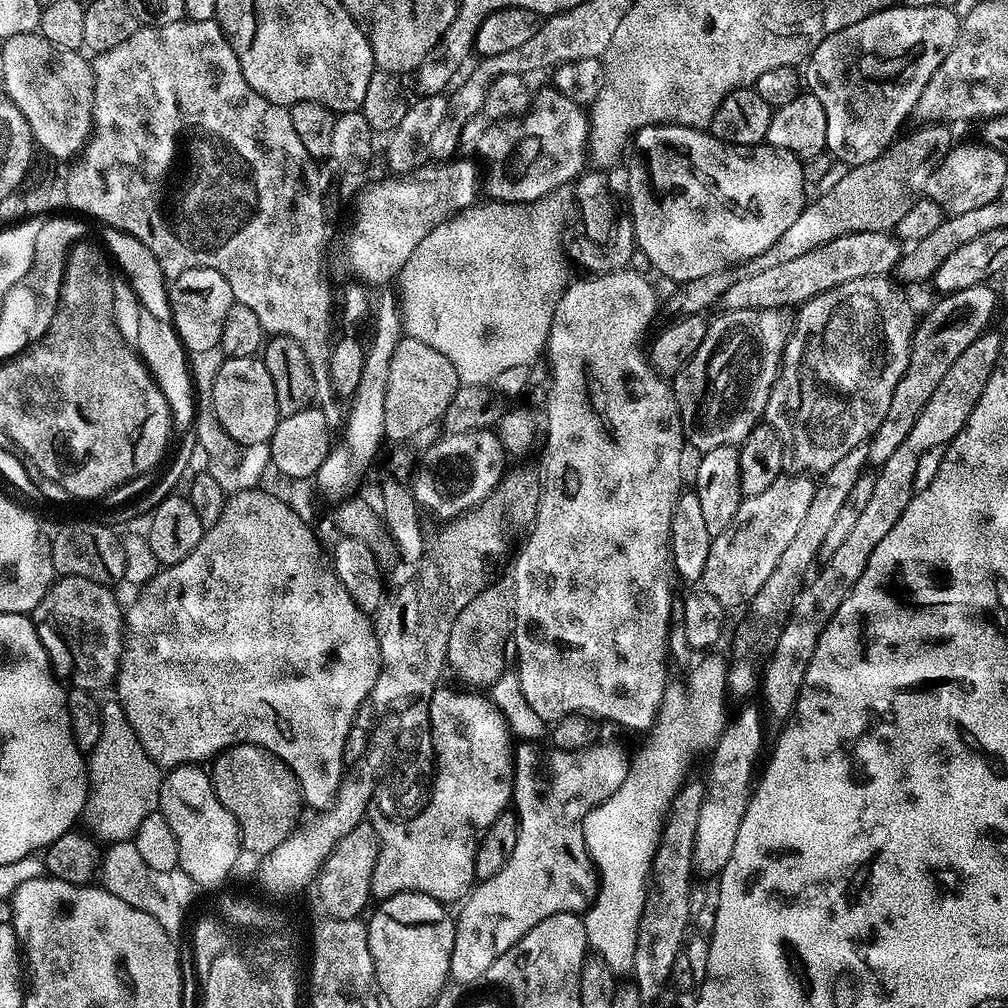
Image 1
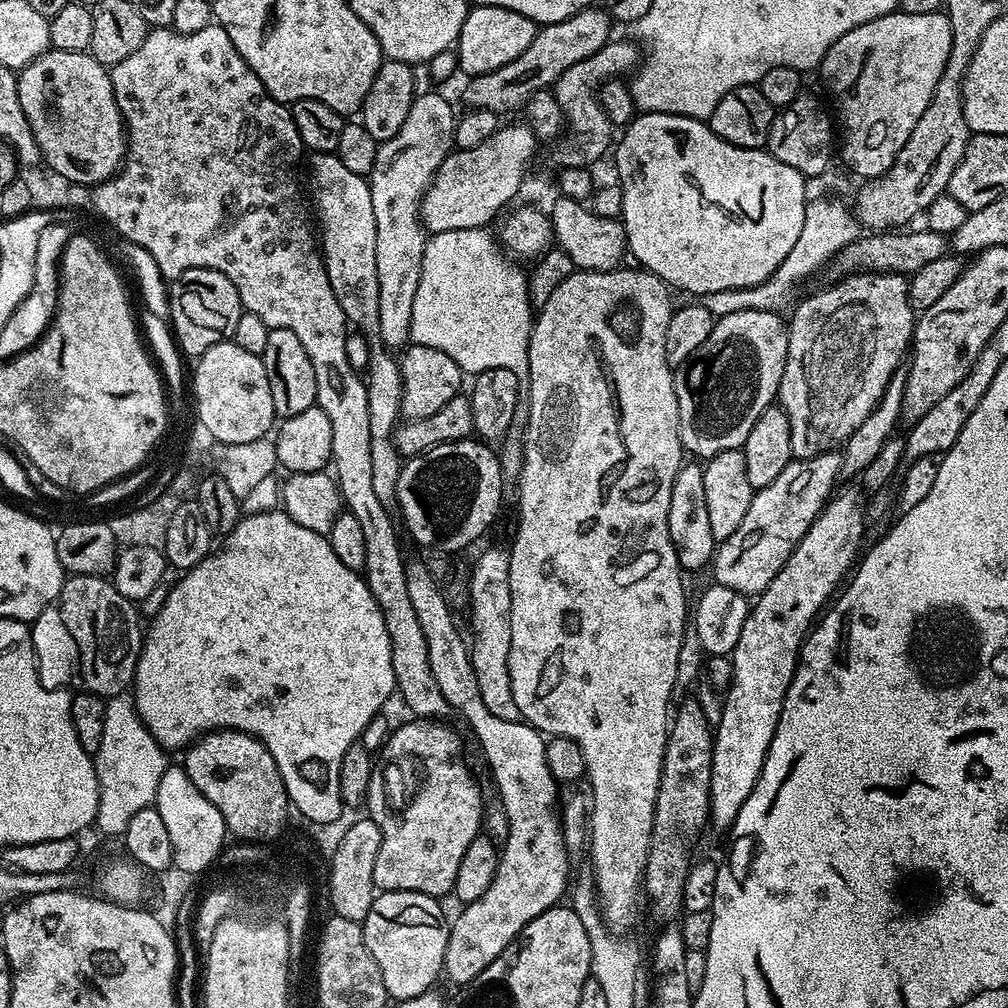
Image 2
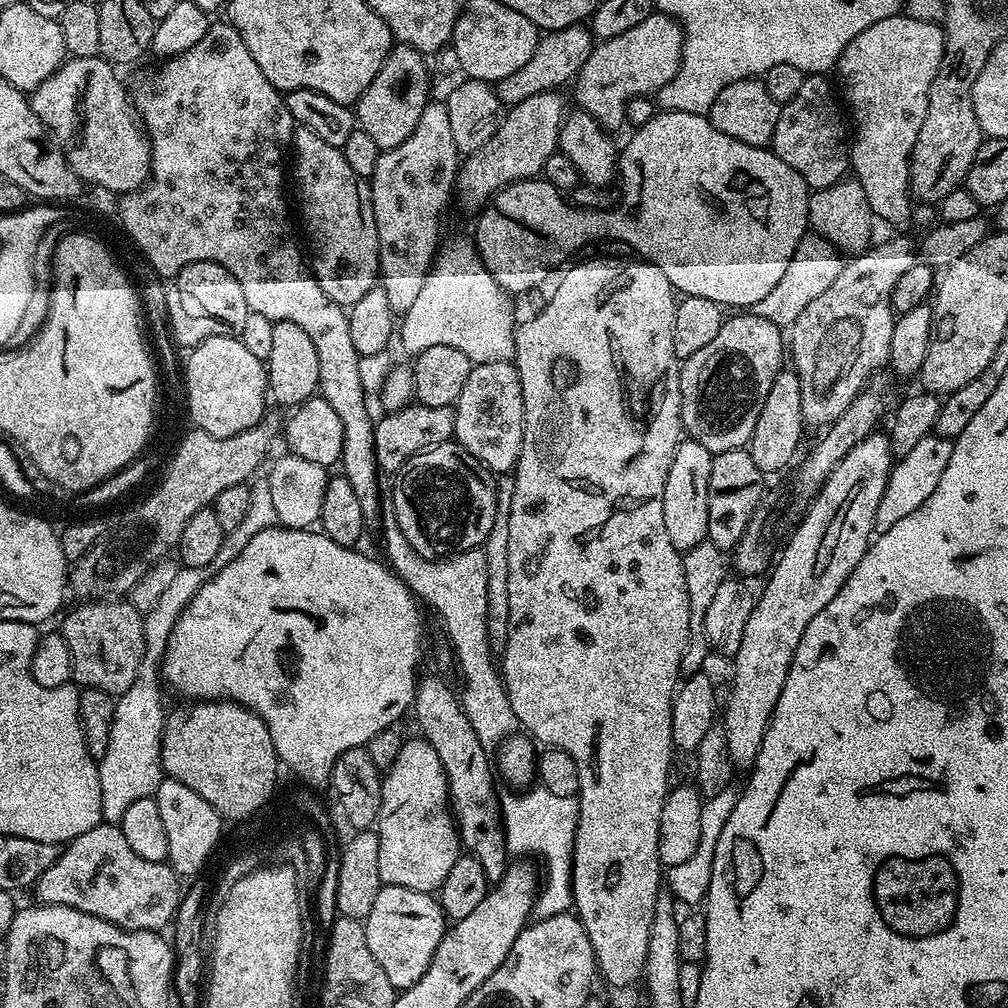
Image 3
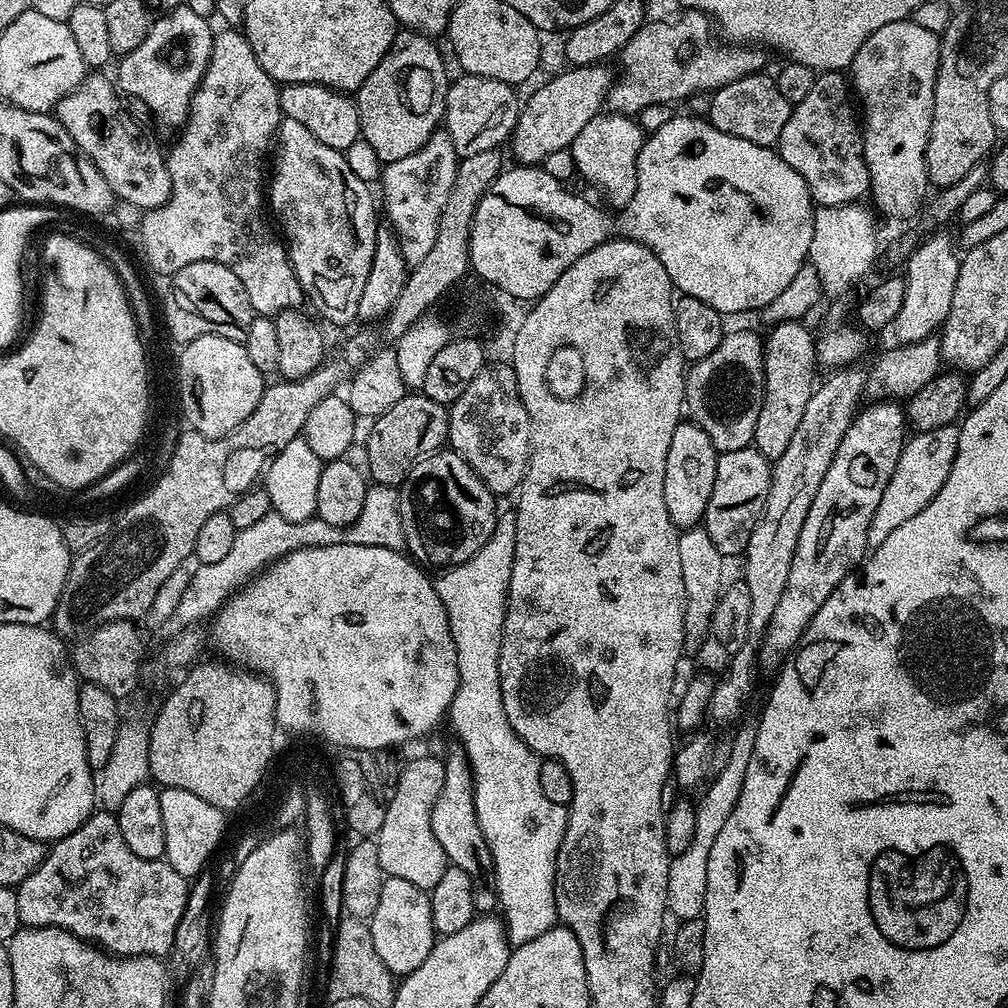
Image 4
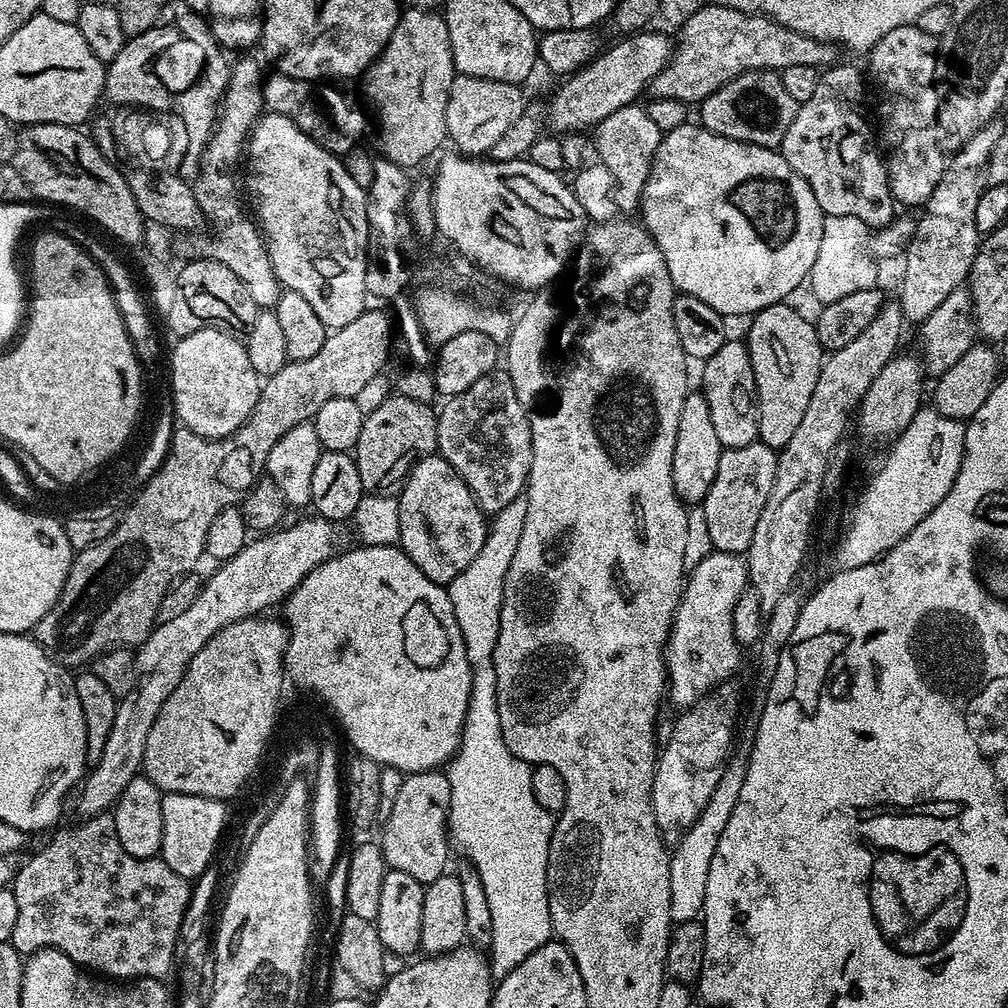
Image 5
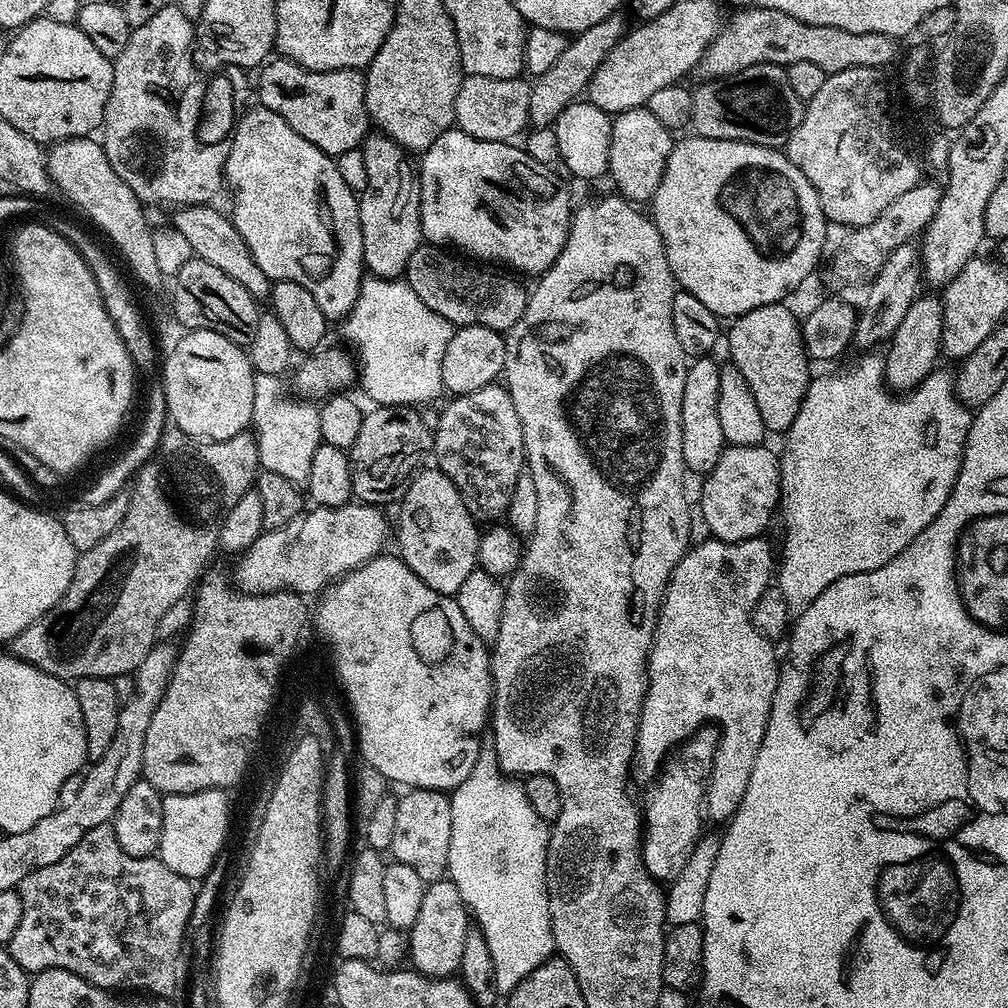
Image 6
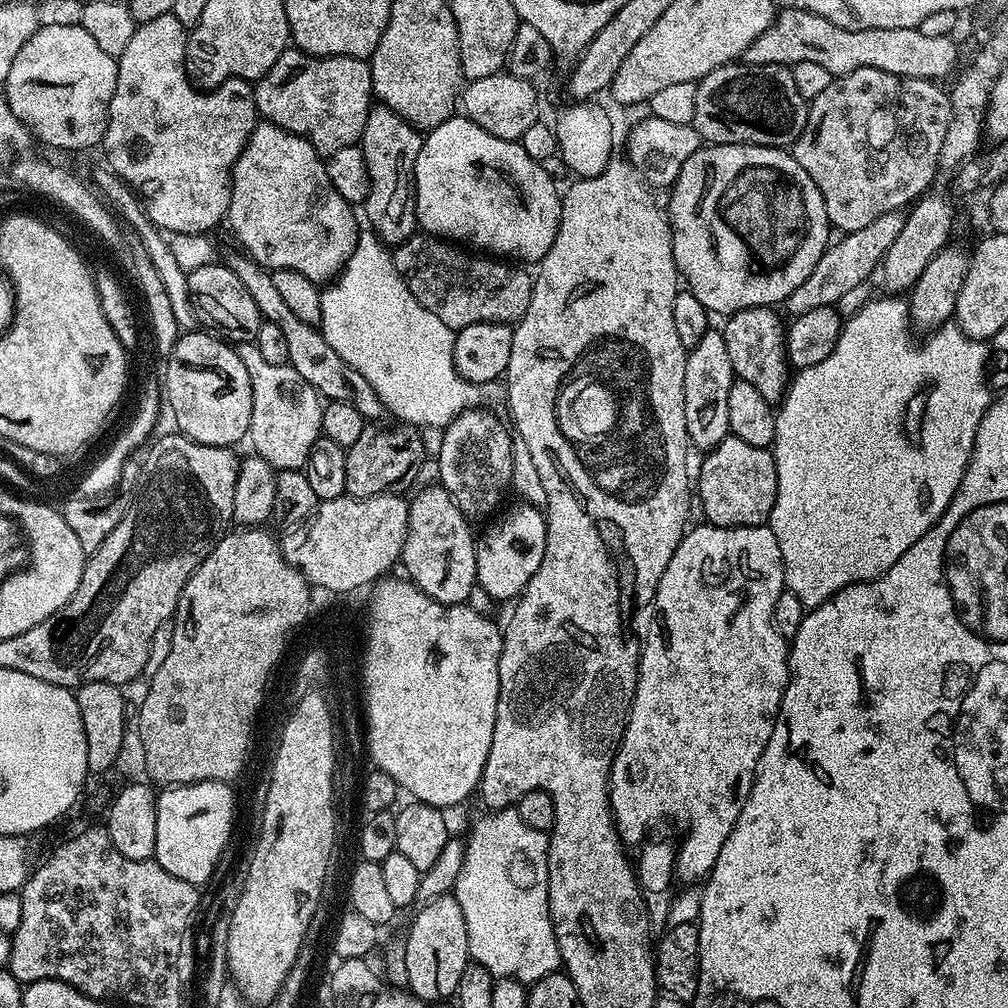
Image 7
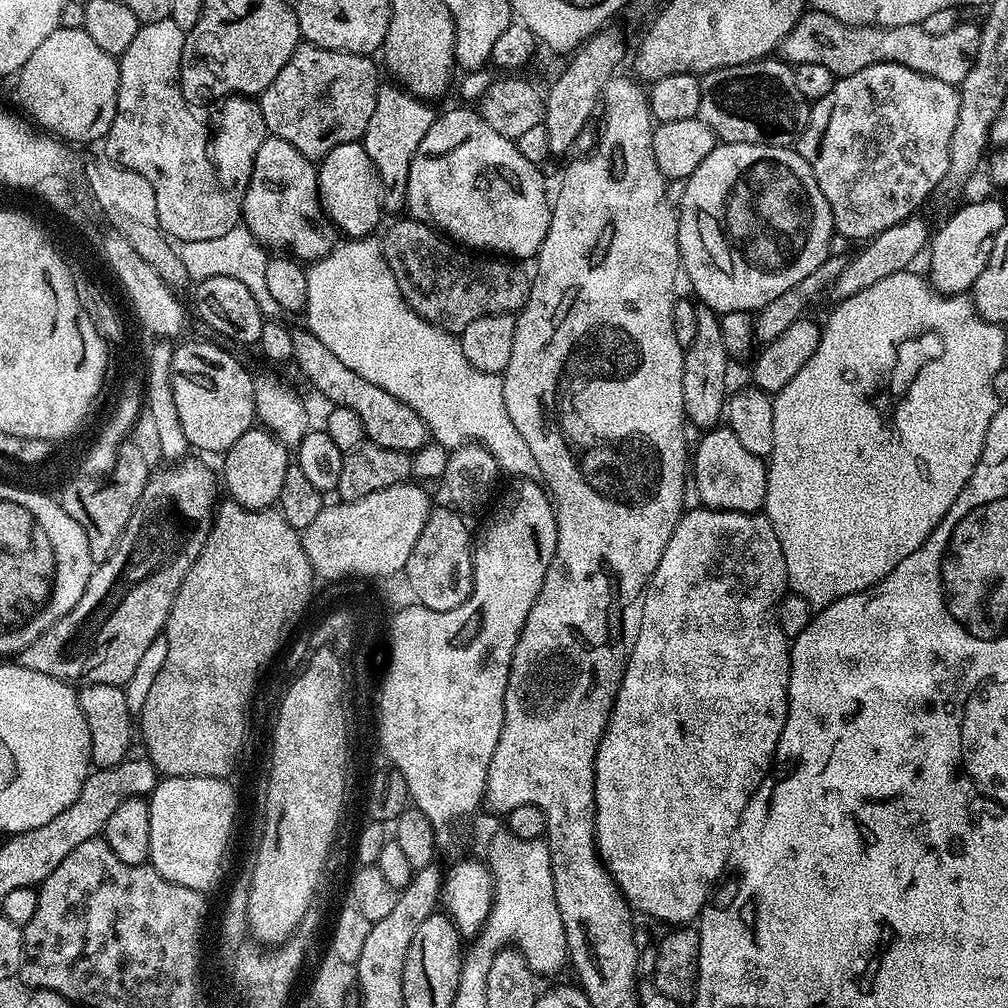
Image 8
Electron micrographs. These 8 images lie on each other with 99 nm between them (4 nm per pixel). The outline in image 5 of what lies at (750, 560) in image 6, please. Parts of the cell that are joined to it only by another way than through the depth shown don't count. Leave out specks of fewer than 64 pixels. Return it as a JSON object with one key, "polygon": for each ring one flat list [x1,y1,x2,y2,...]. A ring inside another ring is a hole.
{"polygon":[[713,550,687,573,666,649,666,696,678,709,691,708,717,685,735,677,742,646,734,638,734,606,738,606,738,598,748,587,747,559,734,552]]}

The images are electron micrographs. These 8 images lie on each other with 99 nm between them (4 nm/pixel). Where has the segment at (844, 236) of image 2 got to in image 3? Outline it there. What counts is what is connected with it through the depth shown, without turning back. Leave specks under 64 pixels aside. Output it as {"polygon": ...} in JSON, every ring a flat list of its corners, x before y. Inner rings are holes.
{"polygon":[[806,234,800,240,781,281,761,302,753,305,752,311,781,328,791,327,803,310,838,278,844,265,843,257,840,257,841,253,829,240,817,234]]}

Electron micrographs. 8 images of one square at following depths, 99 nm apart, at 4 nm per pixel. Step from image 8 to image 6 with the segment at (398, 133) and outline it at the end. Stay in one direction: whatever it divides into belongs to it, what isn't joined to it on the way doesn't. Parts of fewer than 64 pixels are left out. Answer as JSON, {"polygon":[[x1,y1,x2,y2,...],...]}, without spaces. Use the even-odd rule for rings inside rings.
{"polygon":[[379,130,364,137,362,151,366,158,366,186,358,199,364,267,372,276,395,280,404,276,410,254,422,242,418,168,408,161,410,153,405,148]]}

